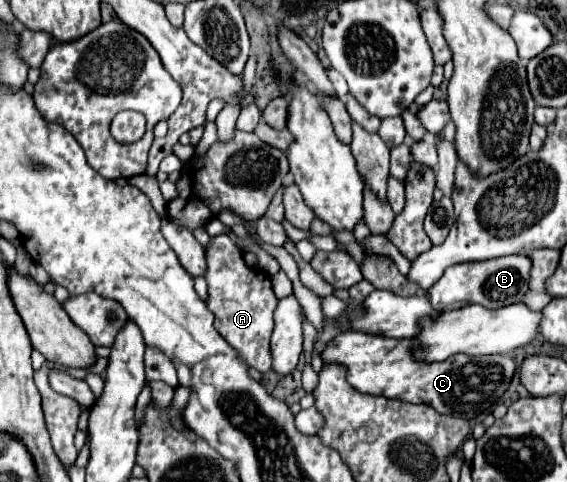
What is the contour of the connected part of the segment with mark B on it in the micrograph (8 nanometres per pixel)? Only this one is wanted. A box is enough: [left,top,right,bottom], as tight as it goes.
[425,255,531,311]

